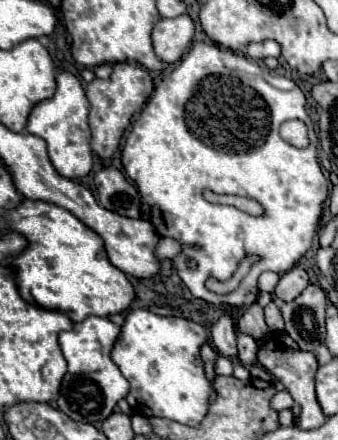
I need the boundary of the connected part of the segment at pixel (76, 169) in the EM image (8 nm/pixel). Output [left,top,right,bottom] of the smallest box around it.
[25,72,93,180]

